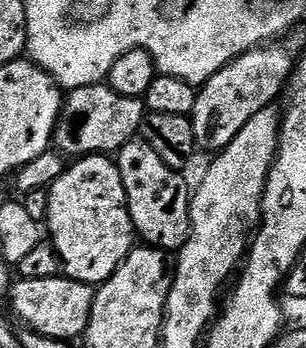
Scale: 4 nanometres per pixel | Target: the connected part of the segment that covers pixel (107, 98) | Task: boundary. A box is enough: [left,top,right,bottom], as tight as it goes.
[54,85,144,157]

